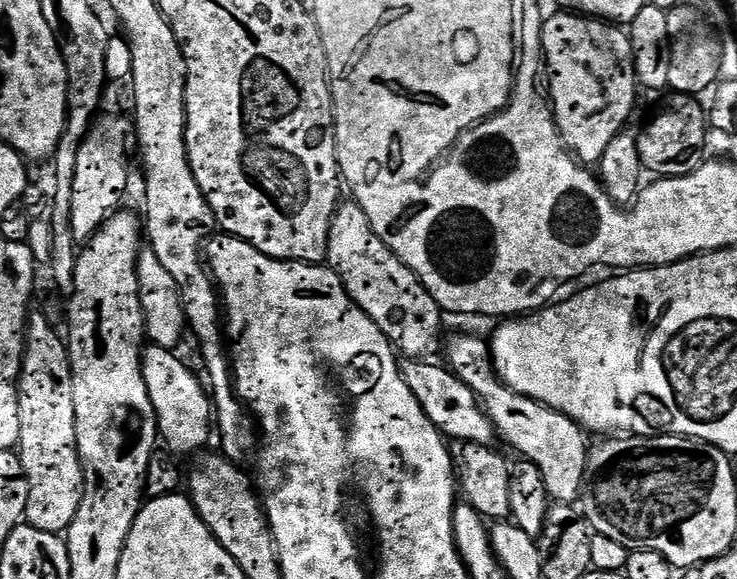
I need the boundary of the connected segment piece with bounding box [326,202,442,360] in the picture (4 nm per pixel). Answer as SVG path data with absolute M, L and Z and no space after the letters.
M355 202L341 203L340 207L336 210L336 216L332 220L330 226L330 234L328 235L328 258L326 261L327 267L331 268L333 272L338 274L338 278L344 283L344 288L348 292L348 297L353 300L373 320L375 324L382 330L382 334L388 341L391 342L393 349L401 357L411 358L414 360L423 360L425 358L435 357L435 352L442 348L442 340L440 344L440 316L442 317L442 310L434 302L434 298L422 286L422 282L416 275L413 274L409 268L399 260L396 255L390 251L386 246L386 242L382 242L382 238L378 238L378 234L374 234L374 230L370 226L370 222L366 218L366 214L362 210L362 206Z

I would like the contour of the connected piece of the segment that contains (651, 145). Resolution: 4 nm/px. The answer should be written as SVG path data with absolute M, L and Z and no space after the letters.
M672 94L669 97L661 106L660 113L636 136L640 163L656 178L689 176L706 160L704 147L710 125L705 105L700 105L701 101L695 96Z

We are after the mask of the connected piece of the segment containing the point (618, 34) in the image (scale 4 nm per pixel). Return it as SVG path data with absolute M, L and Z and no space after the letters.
M556 10L552 17L549 15L543 21L541 46L542 60L546 65L546 80L548 76L546 96L556 120L556 129L560 131L560 141L581 165L599 165L600 159L606 154L606 146L614 142L618 133L625 131L627 124L624 123L631 118L632 107L636 104L638 85L634 70L634 50L628 33L615 22L571 10Z

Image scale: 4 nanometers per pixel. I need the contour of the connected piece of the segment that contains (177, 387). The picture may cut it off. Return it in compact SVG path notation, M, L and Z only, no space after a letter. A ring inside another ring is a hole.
M145 347L144 377L146 390L150 394L150 402L156 411L158 436L166 443L167 451L177 457L191 457L199 453L200 448L214 432L214 405L207 387L176 357L177 353L170 348ZM200 448L200 449L199 449ZM192 452L192 453L191 453Z

